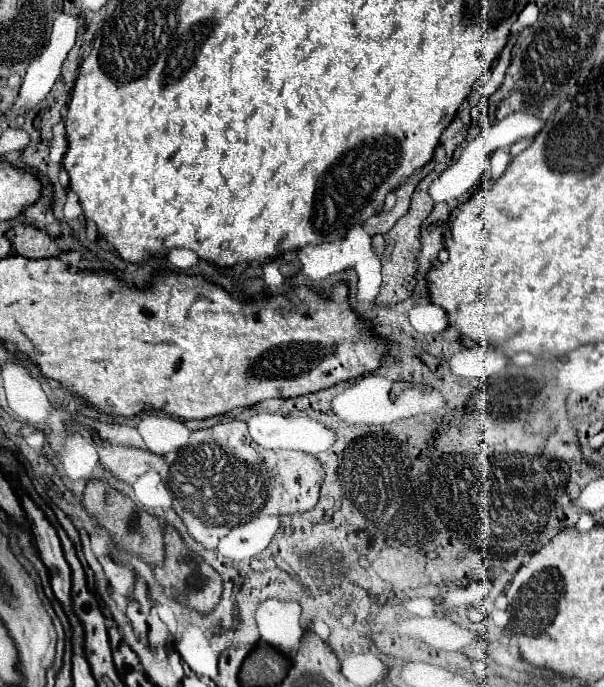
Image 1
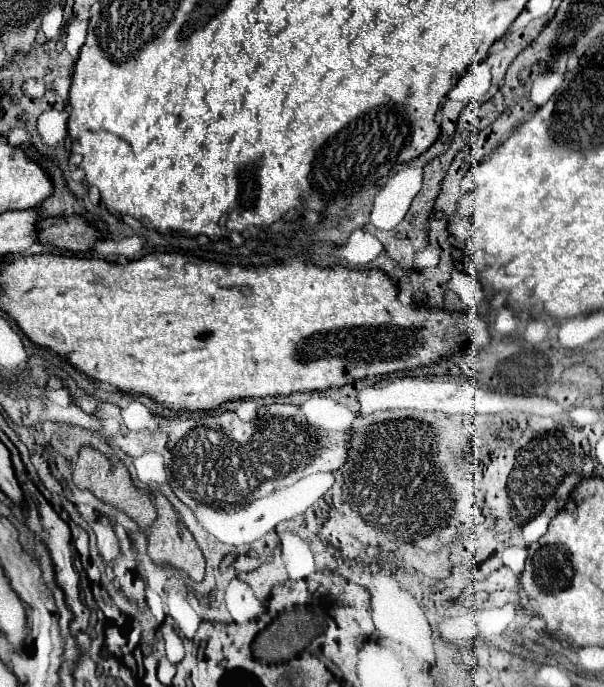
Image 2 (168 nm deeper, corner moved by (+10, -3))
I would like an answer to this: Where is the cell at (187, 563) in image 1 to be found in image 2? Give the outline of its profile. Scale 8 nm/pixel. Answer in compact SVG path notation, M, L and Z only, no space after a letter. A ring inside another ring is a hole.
M154 493L154 503L156 503L156 509L158 509L158 517L150 525L150 535L148 535L148 539L150 539L150 543L148 543L150 557L158 565L170 563L176 569L186 571L196 583L200 583L204 579L204 555L202 555L194 535L186 529L186 525L180 521L176 509L170 505L170 501L162 493Z

